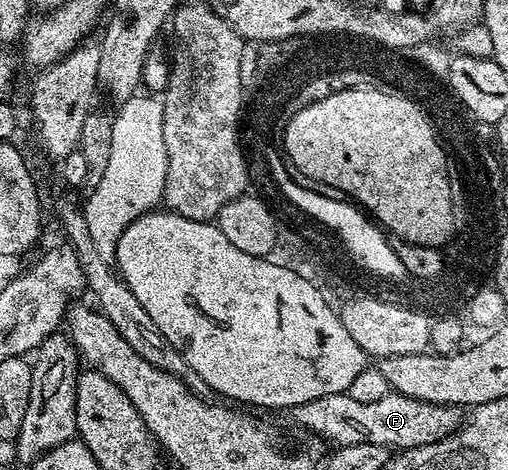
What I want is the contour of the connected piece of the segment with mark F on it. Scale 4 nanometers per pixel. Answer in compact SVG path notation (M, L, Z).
M349 392L329 394L316 400L308 400L299 406L289 407L288 414L291 427L311 430L324 440L331 443L334 441L335 447L380 444L398 452L410 450L414 446L432 444L436 440L444 440L464 422L463 411L457 406L432 404L397 392L388 393L382 399L368 404L363 404L361 400L352 400Z

